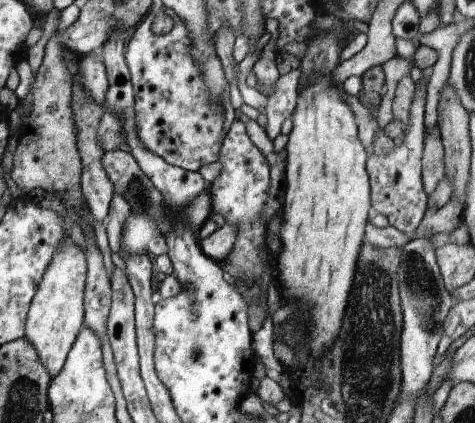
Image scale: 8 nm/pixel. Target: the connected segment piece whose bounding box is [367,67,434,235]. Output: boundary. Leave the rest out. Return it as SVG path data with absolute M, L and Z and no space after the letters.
M433 67L423 70L424 78L420 84L415 86L414 98L410 106L410 120L403 142L386 155L376 155L375 153L367 160L367 171L371 188L371 208L377 213L383 213L389 220L389 224L398 228L404 234L414 234L424 213L428 207L429 195L424 190L423 172L423 146L425 139L425 106L426 106L426 86L431 79Z

